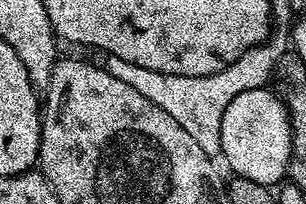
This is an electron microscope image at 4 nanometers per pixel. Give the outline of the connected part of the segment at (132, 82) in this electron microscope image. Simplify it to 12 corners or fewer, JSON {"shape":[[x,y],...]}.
{"shape":[[279,30],[223,71],[178,76],[107,56],[113,78],[170,114],[212,158],[229,102],[268,87]]}

